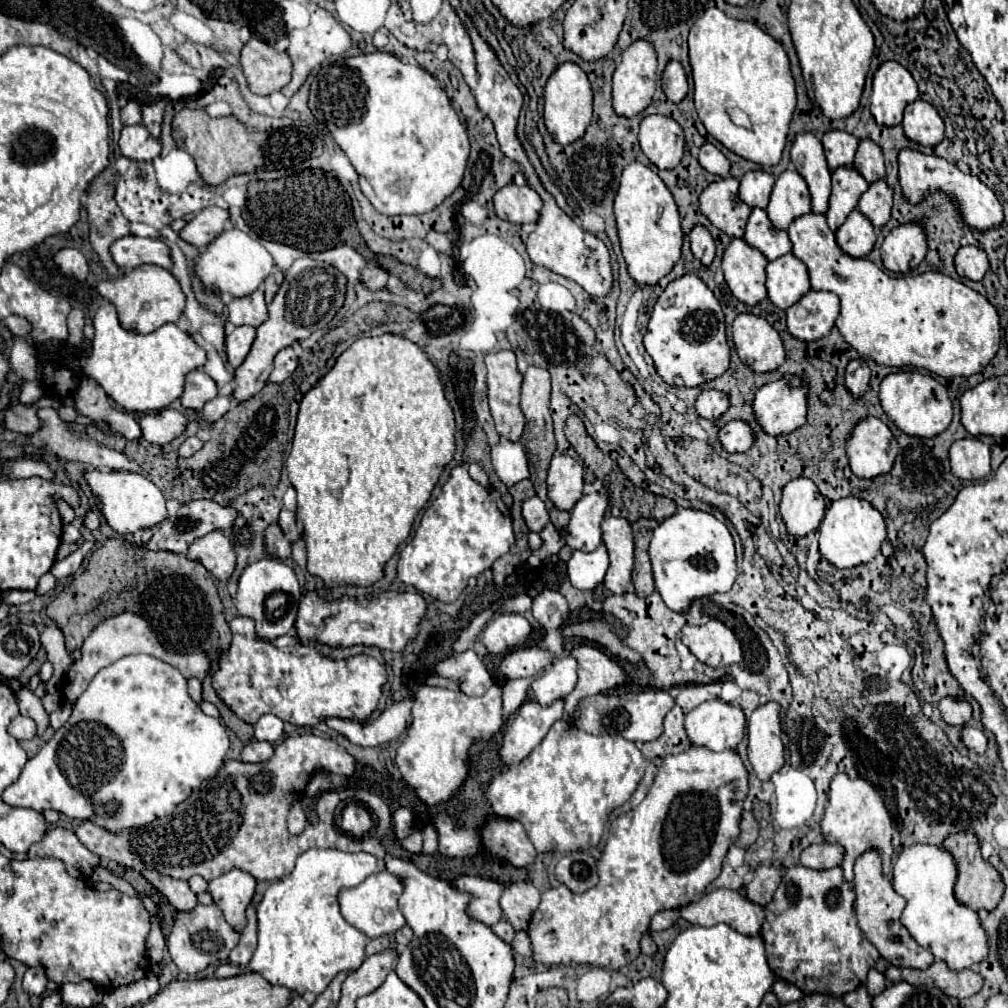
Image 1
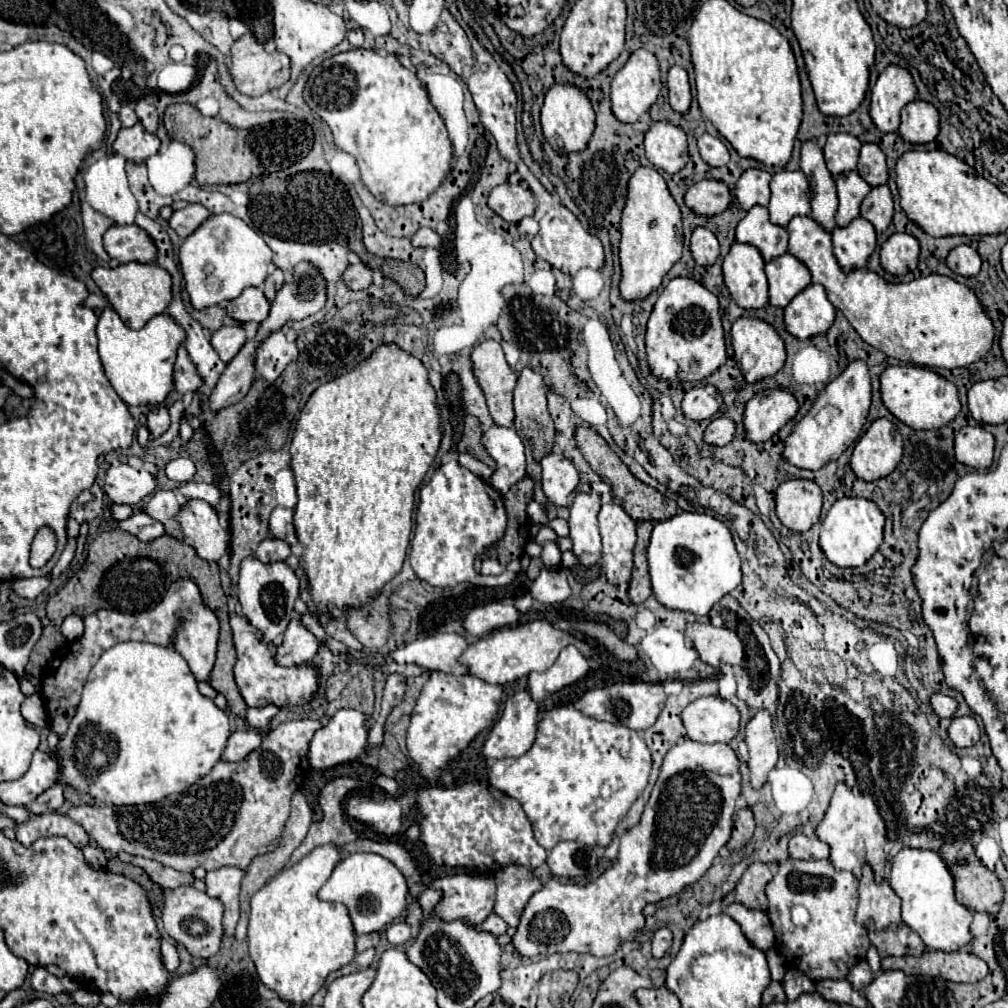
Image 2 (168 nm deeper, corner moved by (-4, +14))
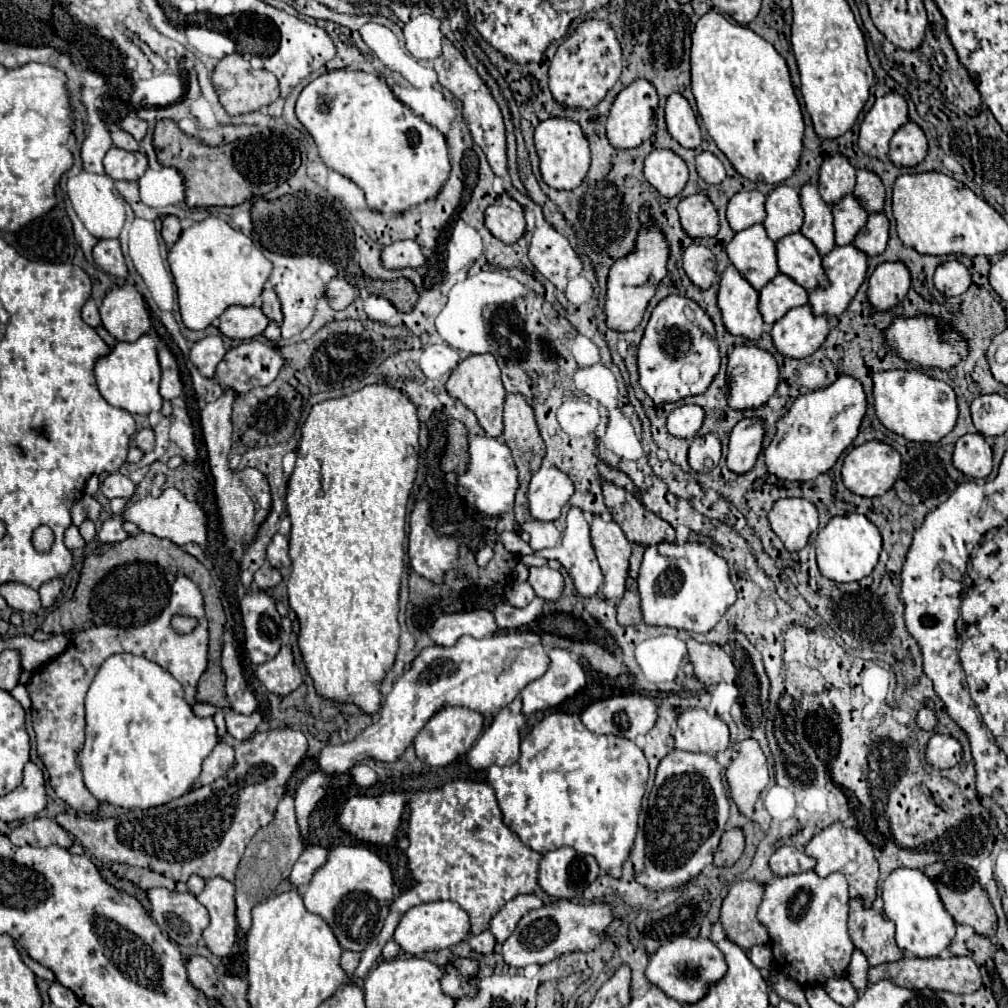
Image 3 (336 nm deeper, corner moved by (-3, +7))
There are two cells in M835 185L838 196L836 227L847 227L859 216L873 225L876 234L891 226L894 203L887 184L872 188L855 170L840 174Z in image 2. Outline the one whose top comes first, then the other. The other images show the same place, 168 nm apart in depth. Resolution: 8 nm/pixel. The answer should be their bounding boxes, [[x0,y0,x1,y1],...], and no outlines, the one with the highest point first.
[[835,170,872,227],[860,185,894,234]]

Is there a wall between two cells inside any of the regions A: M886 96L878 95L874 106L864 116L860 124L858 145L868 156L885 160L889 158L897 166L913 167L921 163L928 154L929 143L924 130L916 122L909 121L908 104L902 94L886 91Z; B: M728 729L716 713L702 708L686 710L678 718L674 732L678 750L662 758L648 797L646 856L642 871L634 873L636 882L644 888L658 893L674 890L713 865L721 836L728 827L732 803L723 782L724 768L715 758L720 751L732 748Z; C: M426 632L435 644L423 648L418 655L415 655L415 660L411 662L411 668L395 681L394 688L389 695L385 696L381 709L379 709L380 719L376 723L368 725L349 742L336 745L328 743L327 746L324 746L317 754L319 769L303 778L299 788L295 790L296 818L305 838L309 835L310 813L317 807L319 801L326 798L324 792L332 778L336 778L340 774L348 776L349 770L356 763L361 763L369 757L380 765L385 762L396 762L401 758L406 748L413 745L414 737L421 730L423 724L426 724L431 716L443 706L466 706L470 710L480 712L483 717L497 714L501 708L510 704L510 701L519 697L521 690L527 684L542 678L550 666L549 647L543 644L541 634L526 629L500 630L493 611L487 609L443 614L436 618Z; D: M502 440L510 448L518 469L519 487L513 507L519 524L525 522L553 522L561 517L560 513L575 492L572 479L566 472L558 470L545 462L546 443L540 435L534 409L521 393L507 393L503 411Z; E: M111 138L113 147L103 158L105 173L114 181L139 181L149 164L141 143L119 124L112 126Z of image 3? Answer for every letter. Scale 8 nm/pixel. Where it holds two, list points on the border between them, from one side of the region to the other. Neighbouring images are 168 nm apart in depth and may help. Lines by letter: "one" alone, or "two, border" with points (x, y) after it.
A: two, border (909, 121), (906, 121), (891, 137), (888, 145), (888, 157)
B: two, border (678, 750), (705, 751), (714, 755)
C: two, border (499, 630), (485, 637), (473, 637), (467, 634), (449, 646), (434, 644)
D: two, border (544, 461), (531, 476), (526, 492), (529, 511), (535, 519)
E: two, border (113, 146), (129, 150), (140, 149)

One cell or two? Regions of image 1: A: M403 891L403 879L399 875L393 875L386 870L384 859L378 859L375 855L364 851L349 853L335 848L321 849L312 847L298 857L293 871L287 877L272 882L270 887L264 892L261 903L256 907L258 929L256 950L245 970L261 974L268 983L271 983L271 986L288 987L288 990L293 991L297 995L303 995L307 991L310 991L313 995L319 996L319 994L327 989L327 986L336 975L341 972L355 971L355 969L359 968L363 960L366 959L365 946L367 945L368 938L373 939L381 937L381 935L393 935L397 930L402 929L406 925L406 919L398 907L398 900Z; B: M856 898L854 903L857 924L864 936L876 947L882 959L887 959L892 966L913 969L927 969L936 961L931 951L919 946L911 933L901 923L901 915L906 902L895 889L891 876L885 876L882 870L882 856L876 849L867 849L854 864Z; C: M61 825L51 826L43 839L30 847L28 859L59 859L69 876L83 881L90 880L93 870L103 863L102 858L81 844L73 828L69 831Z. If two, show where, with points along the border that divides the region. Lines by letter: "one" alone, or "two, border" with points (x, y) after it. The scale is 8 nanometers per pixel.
A: two, border (385, 870), (369, 874), (355, 886), (344, 887), (338, 893), (340, 913), (367, 938)
B: one
C: one

